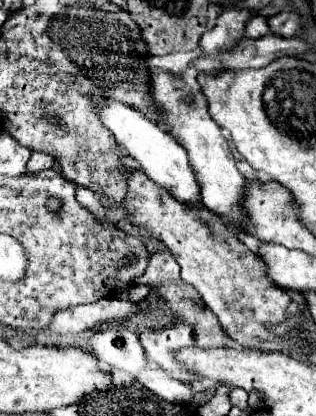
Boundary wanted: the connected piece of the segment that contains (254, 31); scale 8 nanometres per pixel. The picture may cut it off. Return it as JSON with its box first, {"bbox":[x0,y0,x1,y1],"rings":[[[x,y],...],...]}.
{"bbox":[246,16,270,38],"rings":[[[254,16],[248,24],[246,24],[246,28],[248,28],[248,36],[252,38],[258,38],[260,34],[268,34],[270,32],[270,28],[268,28],[268,18],[264,18],[264,16]]]}

